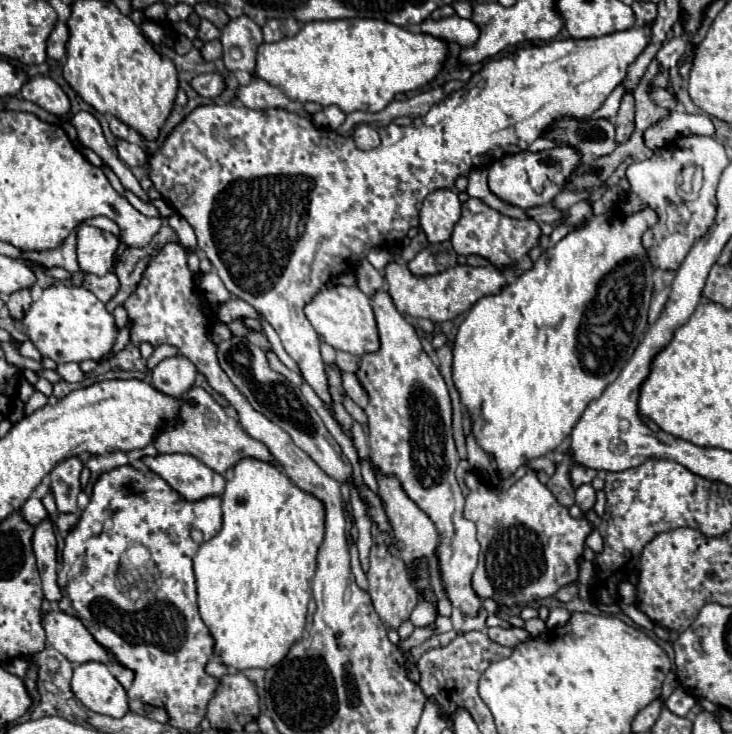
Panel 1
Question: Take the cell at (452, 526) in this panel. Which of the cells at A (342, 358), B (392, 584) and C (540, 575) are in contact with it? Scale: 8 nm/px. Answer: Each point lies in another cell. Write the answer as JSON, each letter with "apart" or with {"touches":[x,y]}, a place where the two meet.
{"A":{"touches":[360,365]},"B":"apart","C":{"touches":[479,548]}}

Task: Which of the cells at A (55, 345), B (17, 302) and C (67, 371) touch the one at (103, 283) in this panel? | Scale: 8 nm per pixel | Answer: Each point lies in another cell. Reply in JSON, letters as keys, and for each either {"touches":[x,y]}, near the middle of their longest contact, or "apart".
{"A":{"touches":[93,294]},"B":"apart","C":"apart"}

